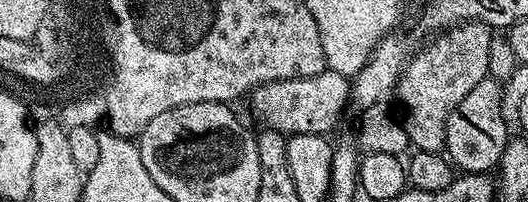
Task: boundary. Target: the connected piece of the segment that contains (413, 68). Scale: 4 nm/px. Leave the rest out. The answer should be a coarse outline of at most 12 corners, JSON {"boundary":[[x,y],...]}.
{"boundary":[[462,21],[404,63],[395,98],[413,150],[489,73],[494,31]]}

